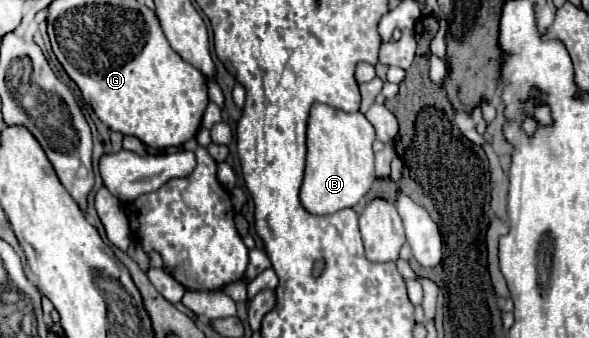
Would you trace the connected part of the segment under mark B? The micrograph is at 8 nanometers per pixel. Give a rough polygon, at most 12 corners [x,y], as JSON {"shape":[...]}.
{"shape":[[310,107],[300,201],[354,207],[374,175],[372,123]]}

